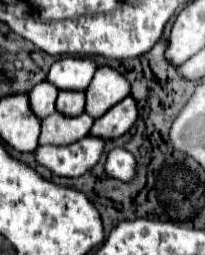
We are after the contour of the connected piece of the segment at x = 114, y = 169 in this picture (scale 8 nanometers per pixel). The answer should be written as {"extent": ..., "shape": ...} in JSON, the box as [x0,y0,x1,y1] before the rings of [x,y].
{"extent":[106,149,136,183],"shape":[[[112,149],[106,159],[106,175],[130,183],[136,177],[136,159],[126,149]]]}

